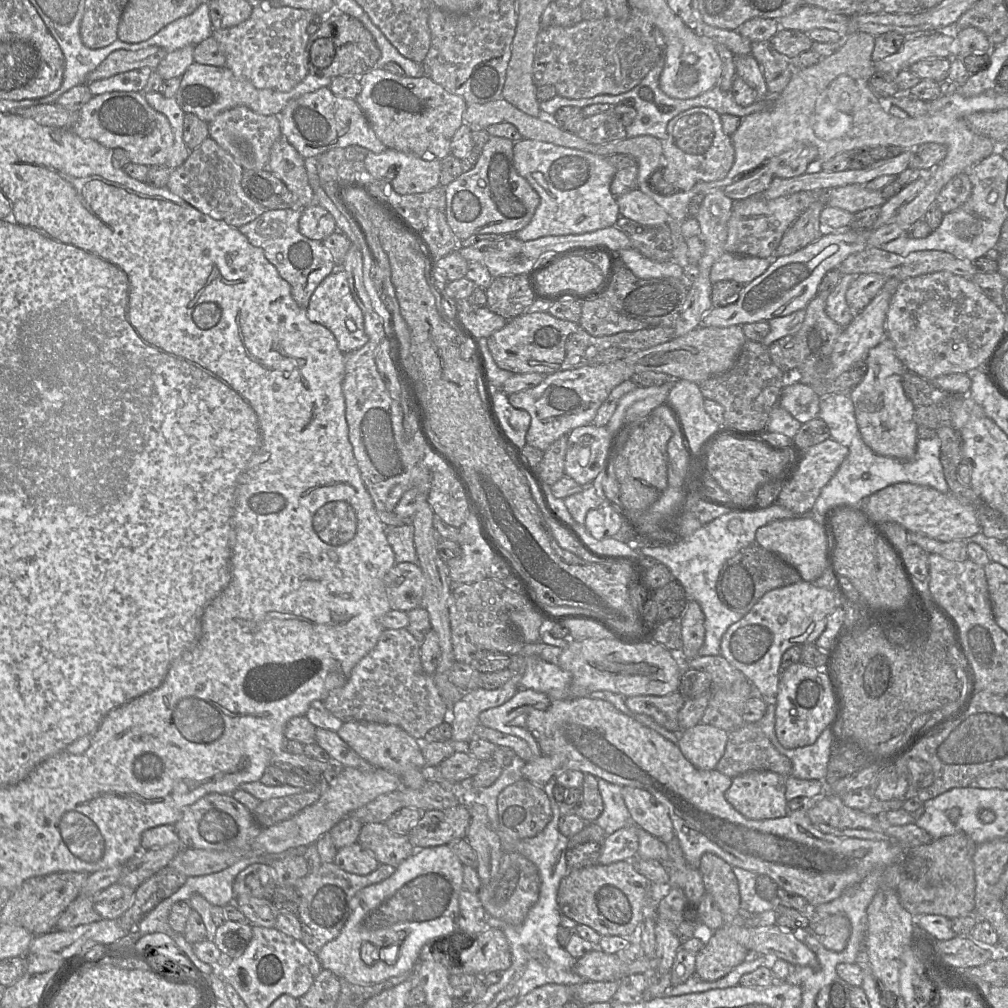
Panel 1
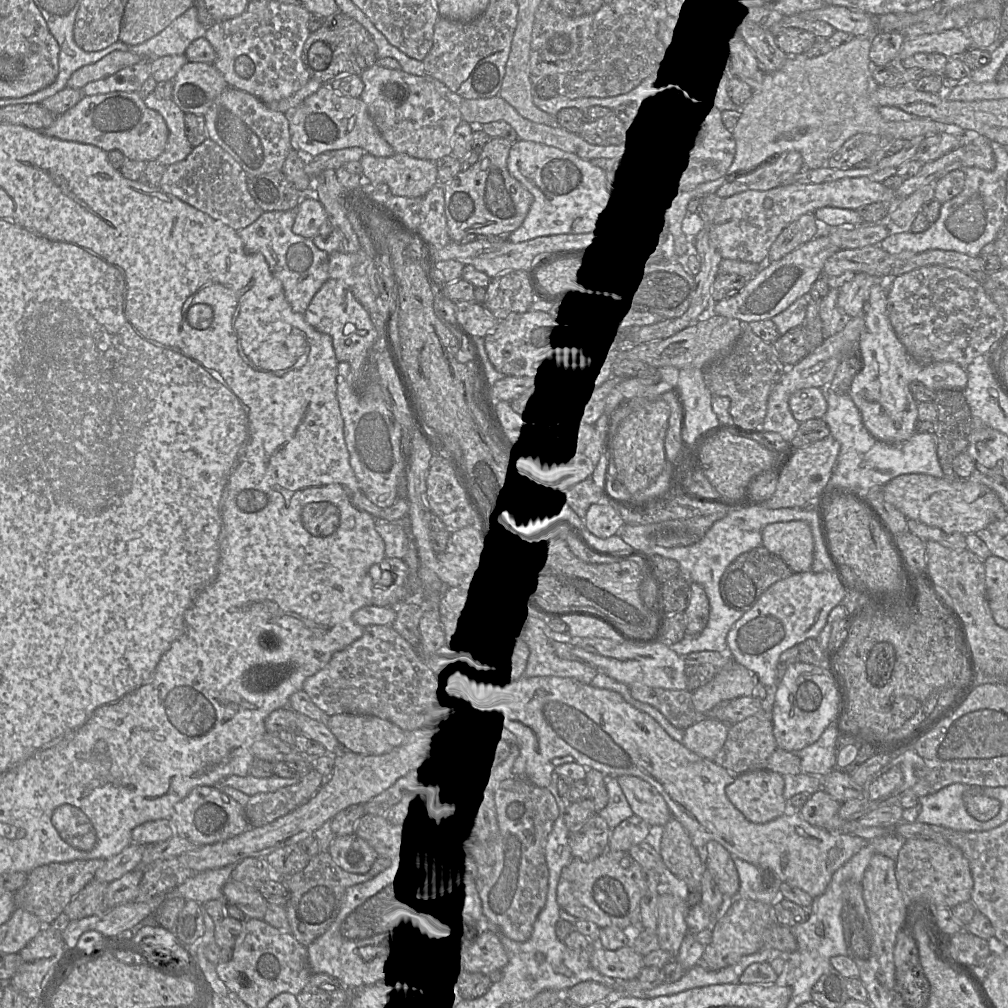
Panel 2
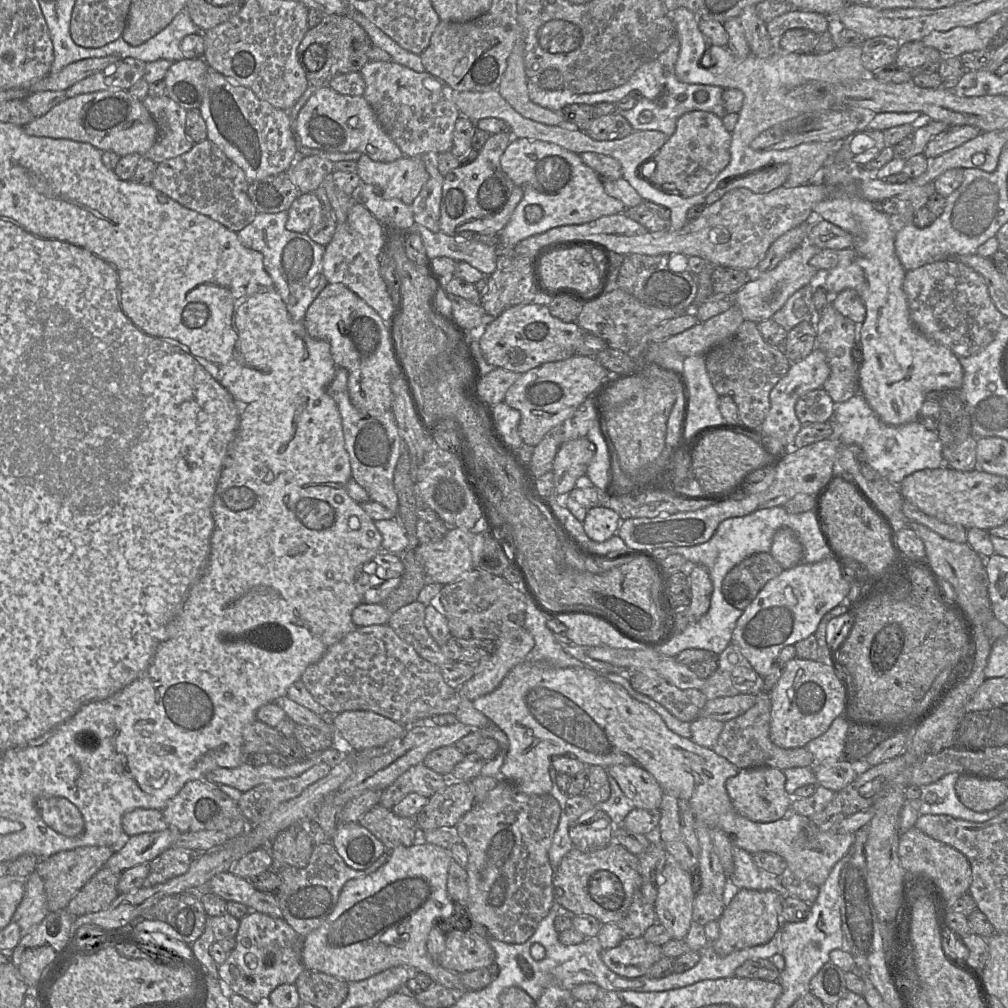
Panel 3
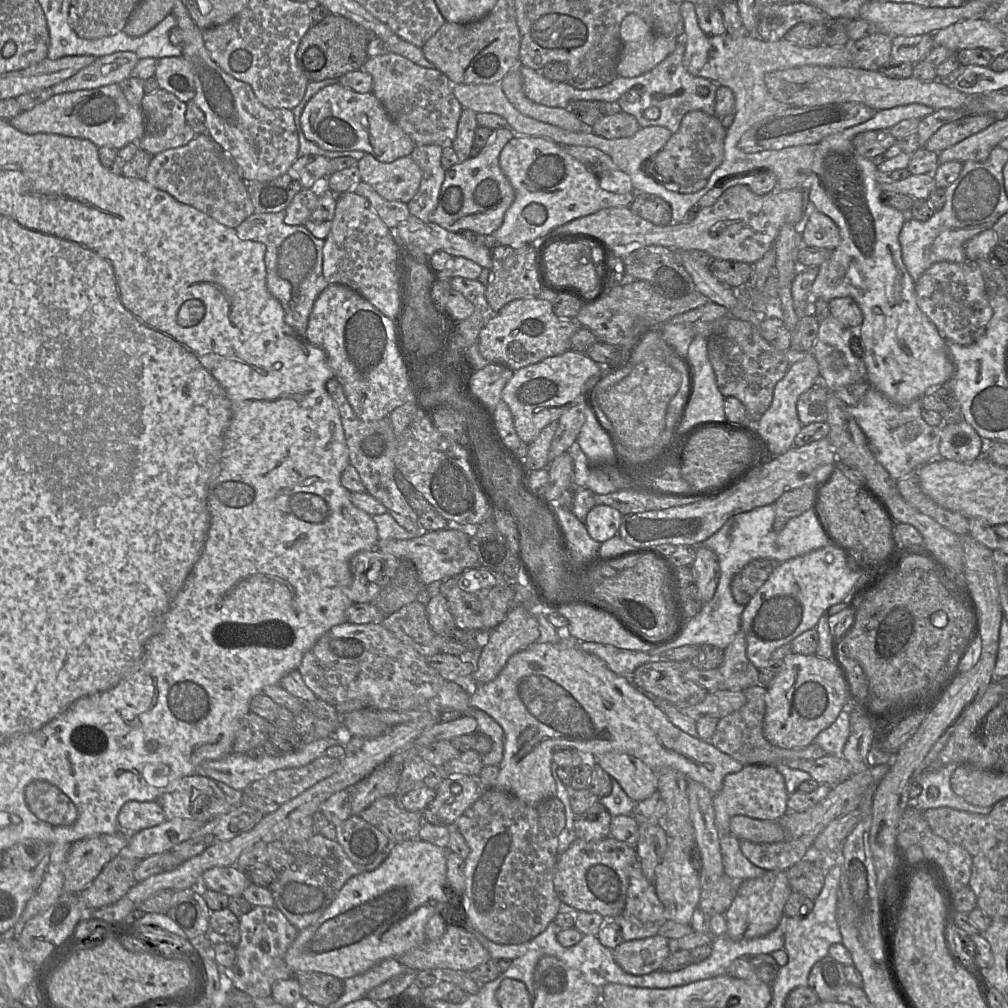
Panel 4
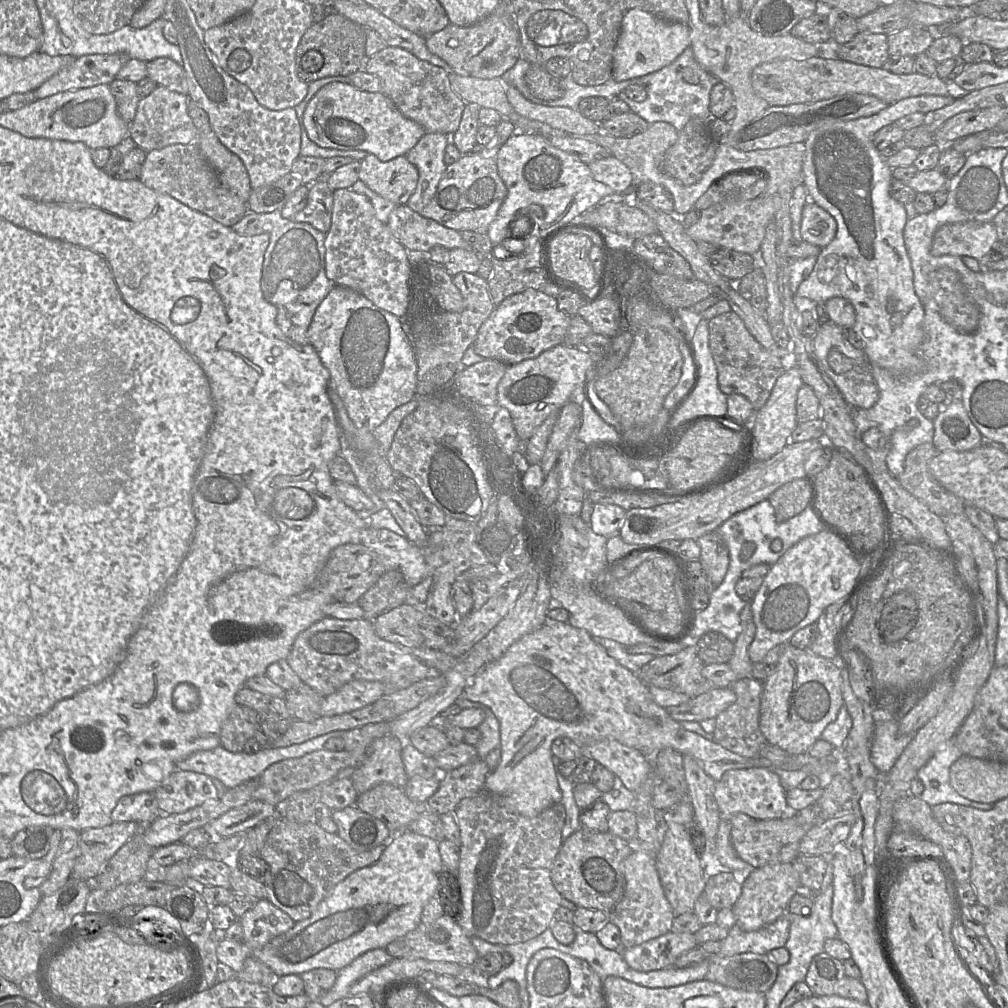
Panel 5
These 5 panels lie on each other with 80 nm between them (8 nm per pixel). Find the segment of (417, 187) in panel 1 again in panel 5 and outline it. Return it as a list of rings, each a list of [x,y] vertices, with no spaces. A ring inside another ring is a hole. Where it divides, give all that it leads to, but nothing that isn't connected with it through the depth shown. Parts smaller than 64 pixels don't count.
[[[369,154],[360,161],[358,179],[396,205],[406,204],[418,183],[418,170],[406,156],[383,162]]]

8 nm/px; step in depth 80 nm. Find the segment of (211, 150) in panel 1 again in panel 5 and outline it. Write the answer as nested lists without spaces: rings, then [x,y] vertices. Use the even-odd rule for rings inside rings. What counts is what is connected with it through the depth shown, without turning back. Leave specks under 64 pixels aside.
[[[197,141],[172,144],[147,153],[139,180],[147,187],[168,194],[191,209],[231,227],[248,212],[247,202],[230,192],[203,156]]]

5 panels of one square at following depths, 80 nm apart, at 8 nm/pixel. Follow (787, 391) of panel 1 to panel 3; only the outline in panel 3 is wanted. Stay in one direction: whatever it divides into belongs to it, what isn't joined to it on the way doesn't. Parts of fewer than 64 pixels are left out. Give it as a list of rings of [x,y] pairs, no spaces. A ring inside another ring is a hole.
[[[824,388],[803,394],[795,404],[795,414],[802,425],[832,420],[835,402]]]

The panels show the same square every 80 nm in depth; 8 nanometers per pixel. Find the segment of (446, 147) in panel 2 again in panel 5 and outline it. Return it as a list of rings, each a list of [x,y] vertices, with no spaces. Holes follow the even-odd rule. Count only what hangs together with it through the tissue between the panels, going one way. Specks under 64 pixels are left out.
[[[387,46],[374,55],[367,56],[362,70],[377,76],[382,83],[381,92],[391,99],[404,117],[422,126],[426,133],[452,135],[457,131],[466,102],[453,91],[449,81],[449,72],[443,68],[420,60],[403,48]]]

